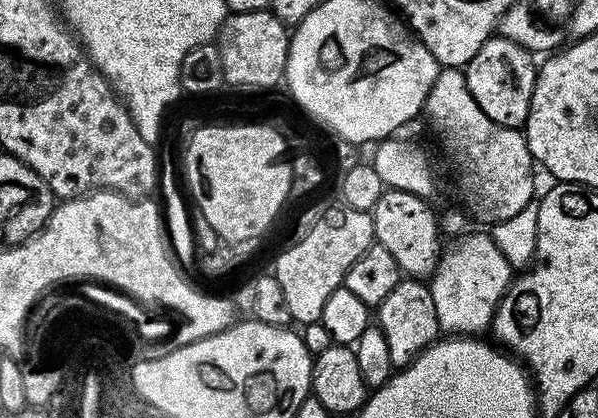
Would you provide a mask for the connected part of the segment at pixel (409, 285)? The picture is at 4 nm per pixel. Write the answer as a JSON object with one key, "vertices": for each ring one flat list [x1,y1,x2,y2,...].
{"vertices":[[421,278,401,279,395,290,391,290,391,294,387,294,387,298,376,305,375,324,381,328,383,338,386,339,392,367,400,370,412,364,413,359,434,343,441,332,428,283]]}

